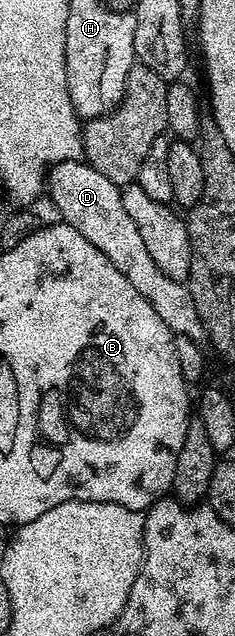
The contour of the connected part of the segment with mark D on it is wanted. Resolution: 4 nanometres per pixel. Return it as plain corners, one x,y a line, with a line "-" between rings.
83,159
64,160
61,164
53,163
46,172
46,196
52,199
61,221
69,224
90,246
101,252
114,268
122,270
130,286
154,306
154,314
166,322
166,326
176,336
185,336
197,342
206,336
204,319
198,314
198,306
194,306
194,298
190,298
187,283
171,280
150,258
150,250
146,250
146,242
142,242
142,234
138,234
138,226
130,214
126,214
124,193
121,185
110,182
103,174
98,174

